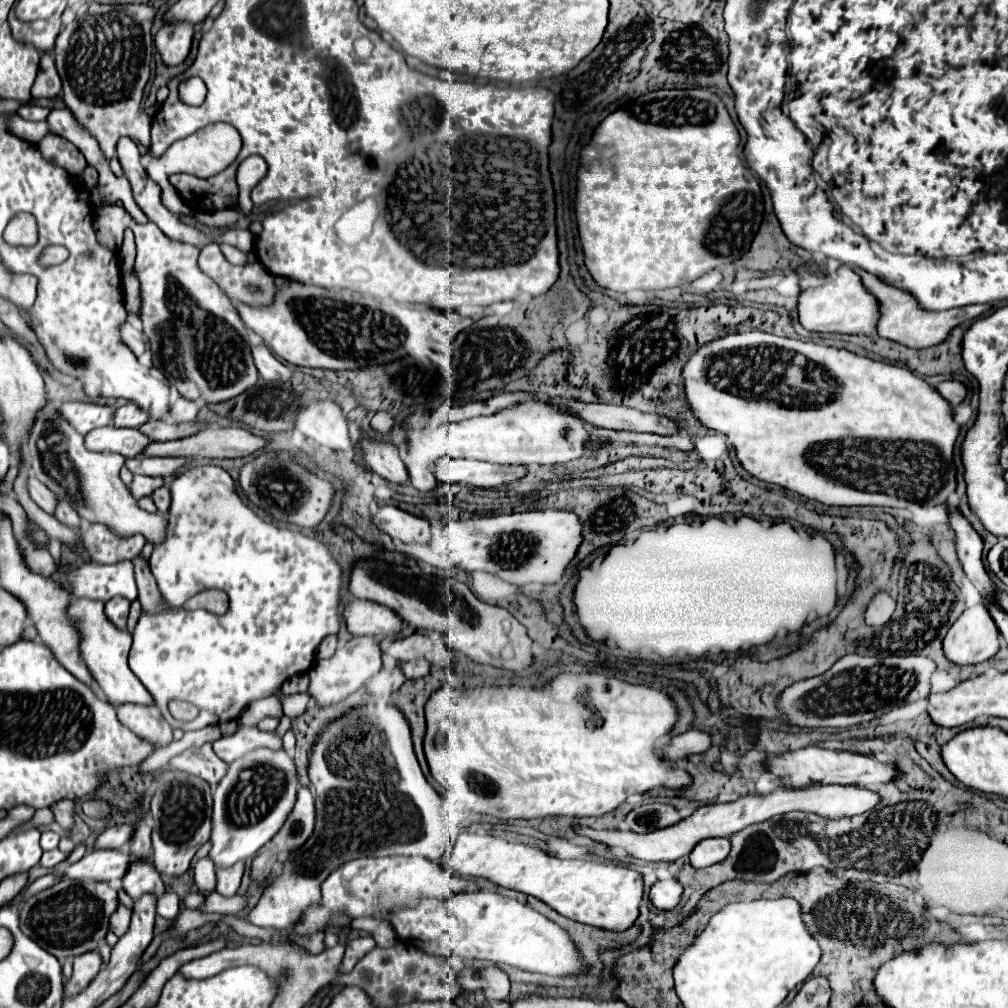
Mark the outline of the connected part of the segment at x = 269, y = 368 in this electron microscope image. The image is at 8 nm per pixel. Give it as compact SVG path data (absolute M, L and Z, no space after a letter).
M257 338L253 344L253 358L255 358L255 366L261 374L261 378L271 380L271 382L289 382L293 376L293 370L289 366L285 366L283 362L279 362L269 348L263 344L261 338Z

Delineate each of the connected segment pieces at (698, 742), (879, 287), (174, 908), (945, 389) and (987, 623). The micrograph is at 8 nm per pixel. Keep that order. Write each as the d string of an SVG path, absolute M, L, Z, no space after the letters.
M693 728L685 734L679 734L679 736L671 738L671 742L661 748L661 754L669 762L675 762L679 758L689 758L691 754L703 754L711 746L713 746L713 734Z
M853 268L853 270L857 270L857 274L865 280L865 286L873 294L877 294L877 300L881 300L881 320L877 322L877 334L881 338L901 342L903 346L909 346L909 348L937 346L949 336L949 332L955 326L959 326L959 324L963 324L967 320L973 320L973 318L981 316L983 312L987 312L991 308L991 304L971 304L971 306L965 306L965 308L951 308L951 310L943 310L943 312L931 312L931 310L921 308L913 294L883 282L879 276L869 274L869 272L861 270L861 268Z
M165 892L165 896L161 896L161 900L157 902L157 914L173 920L179 912L179 896L175 892Z
M949 380L949 382L941 382L941 384L937 386L937 392L939 392L945 400L949 400L953 406L957 406L957 404L961 404L963 398L967 396L967 386L961 384L961 382L957 382L957 380Z
M985 604L967 608L943 640L945 658L959 666L985 662L997 650L997 628L989 612L985 612Z

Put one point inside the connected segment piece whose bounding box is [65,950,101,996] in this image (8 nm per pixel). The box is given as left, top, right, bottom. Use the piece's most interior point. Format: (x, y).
(85, 968)

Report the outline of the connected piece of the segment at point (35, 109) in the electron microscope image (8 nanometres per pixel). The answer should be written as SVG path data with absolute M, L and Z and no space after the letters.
M21 106L21 110L19 110L21 118L33 120L33 122L45 120L47 114L49 114L49 108L41 108L41 106Z

